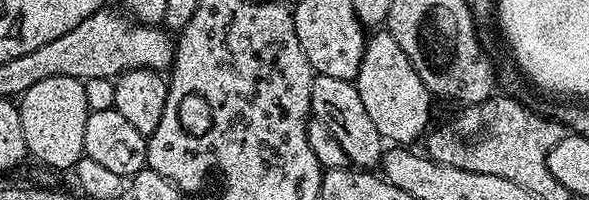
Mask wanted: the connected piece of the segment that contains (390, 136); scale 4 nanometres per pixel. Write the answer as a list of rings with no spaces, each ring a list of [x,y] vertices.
[[[386,30],[379,31],[375,37],[367,40],[359,74],[353,83],[361,94],[361,103],[369,113],[373,126],[377,126],[384,141],[411,146],[419,135],[420,139],[428,131],[427,119],[431,116],[433,94],[425,82],[421,82],[417,70],[413,70],[413,62],[409,62],[405,50],[397,46],[397,38],[393,38]]]

